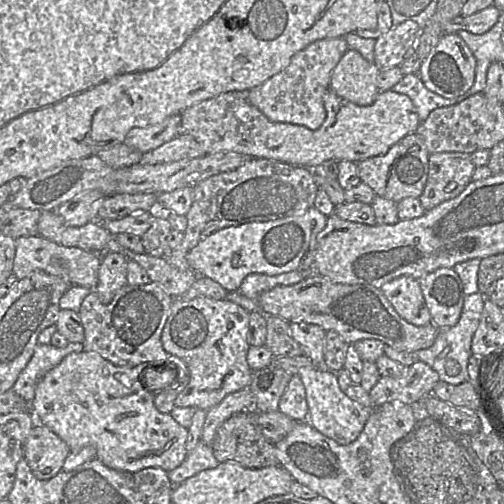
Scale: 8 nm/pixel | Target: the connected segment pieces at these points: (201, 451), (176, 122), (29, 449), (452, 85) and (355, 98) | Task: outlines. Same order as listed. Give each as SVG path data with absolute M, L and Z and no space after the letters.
M200 441L179 467L168 472L169 479L176 486L199 472L213 469L219 464L220 462L215 458L211 446Z
M174 115L167 118L163 123L158 123L147 128L133 128L131 129L123 143L141 153L152 151L166 142L169 142L181 134L181 119L179 115Z
M44 425L33 428L23 450L23 459L27 462L32 474L39 480L49 480L62 471L65 459L71 453L68 445L53 431Z
M457 33L444 34L438 44L423 60L418 76L425 87L445 98L454 98L465 93L475 80L476 59Z
M348 50L331 73L330 89L360 106L371 105L380 94L377 77L380 69L359 52Z

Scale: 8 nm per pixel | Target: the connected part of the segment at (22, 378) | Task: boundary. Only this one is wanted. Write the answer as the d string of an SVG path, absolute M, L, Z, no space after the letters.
M68 343L66 347L62 348L50 344L38 344L11 389L20 397L32 401L36 385L44 375L57 366L67 355L81 351L84 351L81 343Z

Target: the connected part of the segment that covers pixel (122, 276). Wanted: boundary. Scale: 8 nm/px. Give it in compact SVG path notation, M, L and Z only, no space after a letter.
M105 252L101 255L98 282L95 290L103 304L108 304L116 292L127 285L127 258L122 253Z

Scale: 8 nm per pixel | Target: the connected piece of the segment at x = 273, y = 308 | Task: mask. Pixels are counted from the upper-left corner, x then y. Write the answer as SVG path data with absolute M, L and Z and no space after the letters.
M323 276L307 277L288 286L277 286L258 297L261 311L290 323L306 322L335 331L348 344L375 339L398 350L413 352L431 347L438 327L432 323L416 326L403 319L380 288L337 283Z

